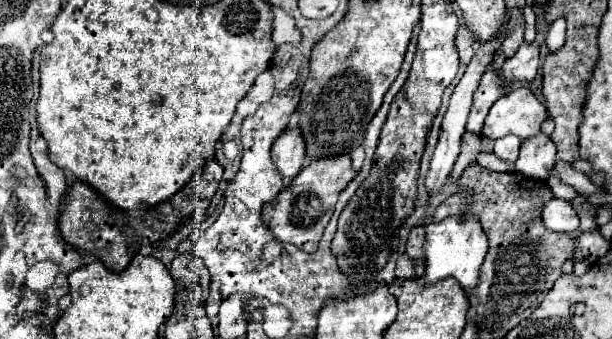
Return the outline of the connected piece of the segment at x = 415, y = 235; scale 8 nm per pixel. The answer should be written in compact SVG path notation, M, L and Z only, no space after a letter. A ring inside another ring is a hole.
M413 227L409 237L407 237L407 245L405 245L409 259L415 263L415 279L421 279L423 277L423 269L425 269L425 259L423 259L423 253L421 253L423 235L425 235L423 227Z

